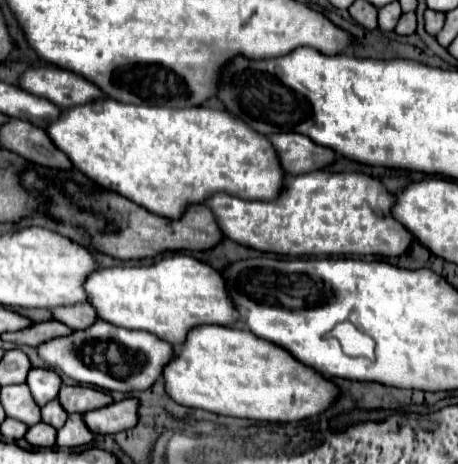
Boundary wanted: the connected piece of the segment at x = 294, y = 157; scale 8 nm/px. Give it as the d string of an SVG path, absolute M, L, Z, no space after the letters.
M276 133L270 141L280 155L284 171L290 175L300 175L300 171L320 171L320 167L332 165L336 159L332 149L312 143L312 139L300 133Z

